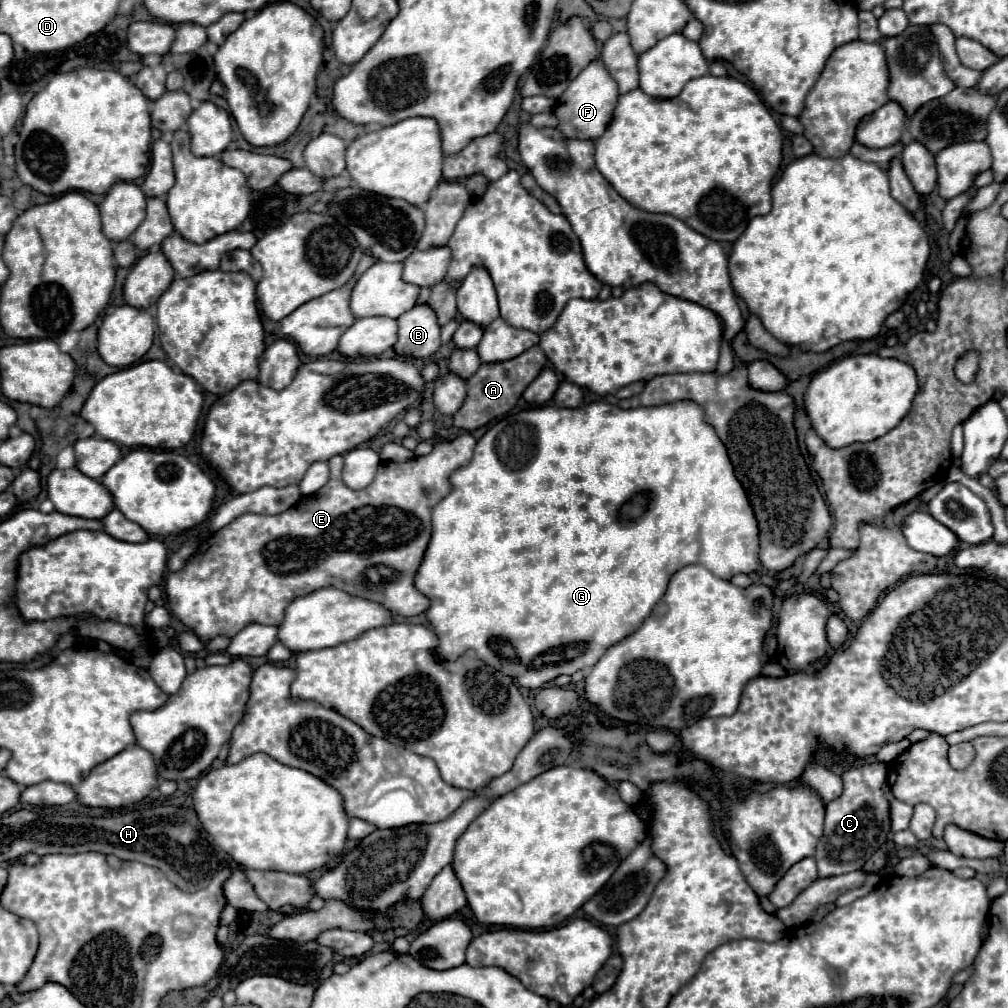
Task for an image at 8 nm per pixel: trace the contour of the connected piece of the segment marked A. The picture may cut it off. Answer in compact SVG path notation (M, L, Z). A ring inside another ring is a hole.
M538 345L530 347L522 355L508 359L508 361L498 361L498 363L482 363L480 369L468 379L468 397L454 413L454 425L466 431L474 431L492 419L508 413L516 403L522 391L534 381L534 377L544 369L546 365L546 355Z

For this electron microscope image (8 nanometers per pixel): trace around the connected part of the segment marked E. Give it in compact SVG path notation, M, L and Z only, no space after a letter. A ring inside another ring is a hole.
M462 433L454 441L436 443L432 453L424 457L414 457L406 463L386 461L380 465L376 479L360 491L344 485L342 457L332 457L328 461L330 481L318 493L278 515L244 513L236 517L230 525L206 539L182 571L168 573L166 595L170 611L202 641L210 641L218 635L234 637L250 623L278 627L284 621L286 607L296 597L304 597L324 585L344 589L356 597L378 601L396 615L410 617L428 611L430 599L414 587L414 577L432 535L430 513L432 507L436 507L452 491L450 475L470 463L474 445L476 439L470 433Z

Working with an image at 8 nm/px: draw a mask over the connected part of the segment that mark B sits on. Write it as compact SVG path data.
M414 305L398 317L398 355L412 359L430 357L440 345L440 325L430 305Z

